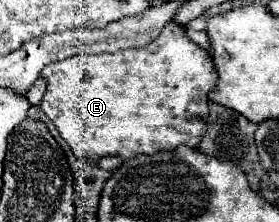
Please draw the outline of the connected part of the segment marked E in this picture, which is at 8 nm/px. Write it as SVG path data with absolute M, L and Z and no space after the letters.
M167 24L163 32L143 48L121 50L113 54L85 56L77 54L61 62L47 64L41 72L47 78L47 92L39 104L41 112L55 124L61 138L71 146L79 158L99 160L105 156L117 156L121 160L137 154L153 154L159 150L173 150L181 144L197 148L205 134L207 120L207 94L217 84L217 74L211 64L211 56L201 46L193 44L185 28L179 24Z

